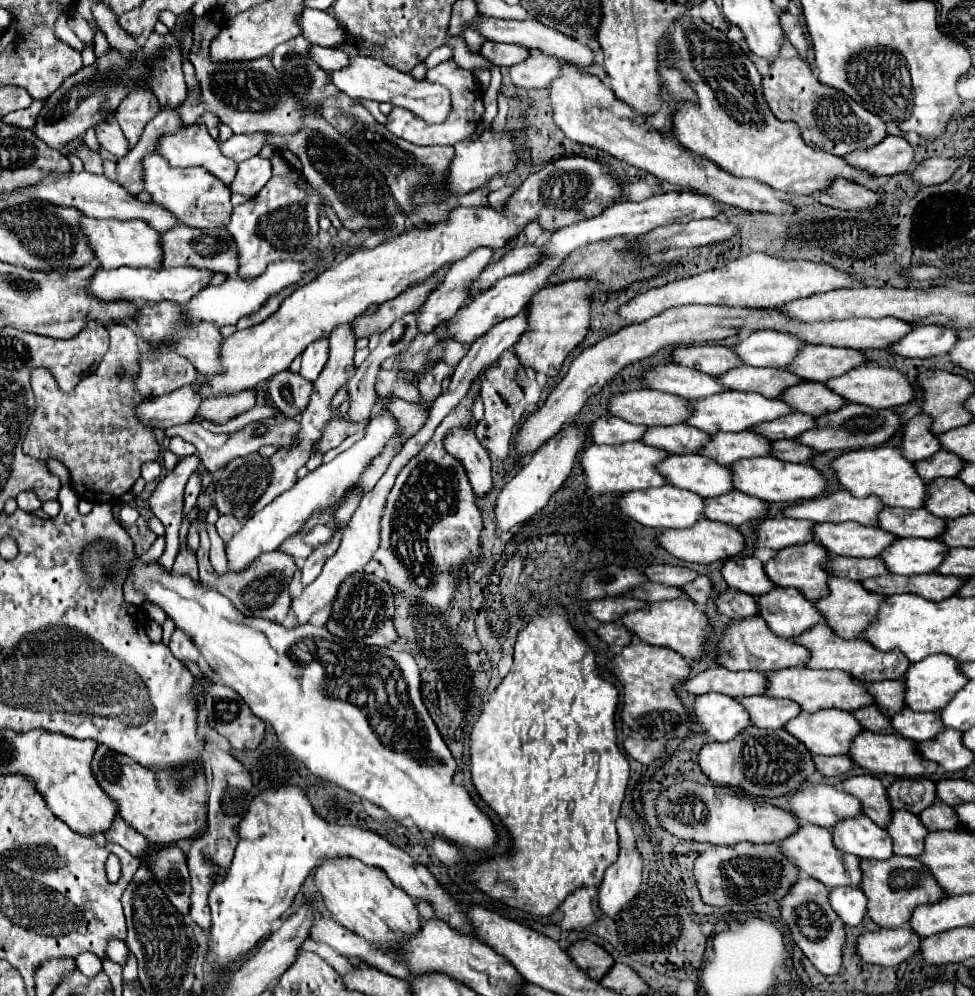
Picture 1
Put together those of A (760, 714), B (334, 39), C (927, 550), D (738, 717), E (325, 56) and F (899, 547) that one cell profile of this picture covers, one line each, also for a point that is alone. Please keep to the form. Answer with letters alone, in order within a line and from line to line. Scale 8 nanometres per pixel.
A
B
C F
D
E

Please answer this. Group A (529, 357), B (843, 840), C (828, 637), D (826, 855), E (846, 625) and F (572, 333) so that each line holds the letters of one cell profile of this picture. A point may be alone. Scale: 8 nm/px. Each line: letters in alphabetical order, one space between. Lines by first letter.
A F
B
C
D
E

